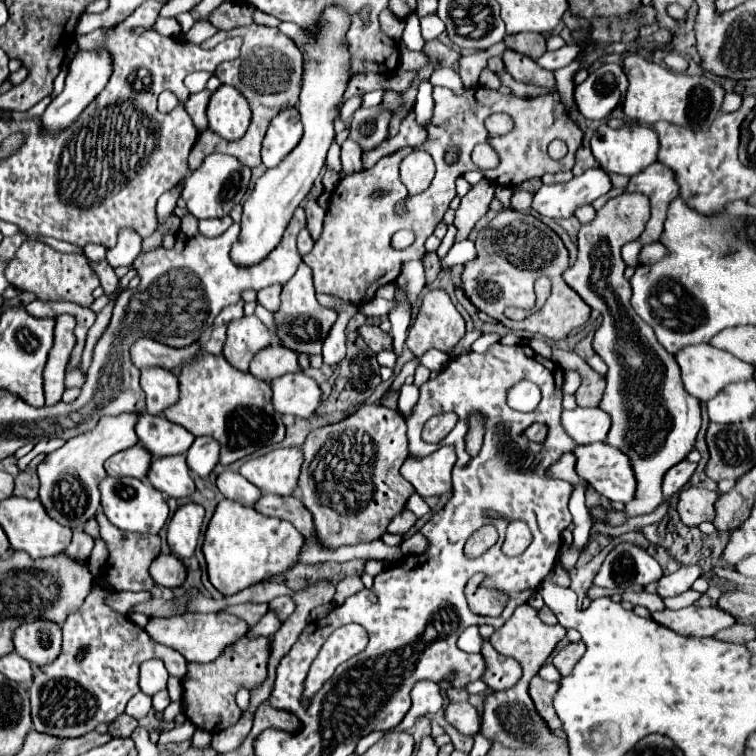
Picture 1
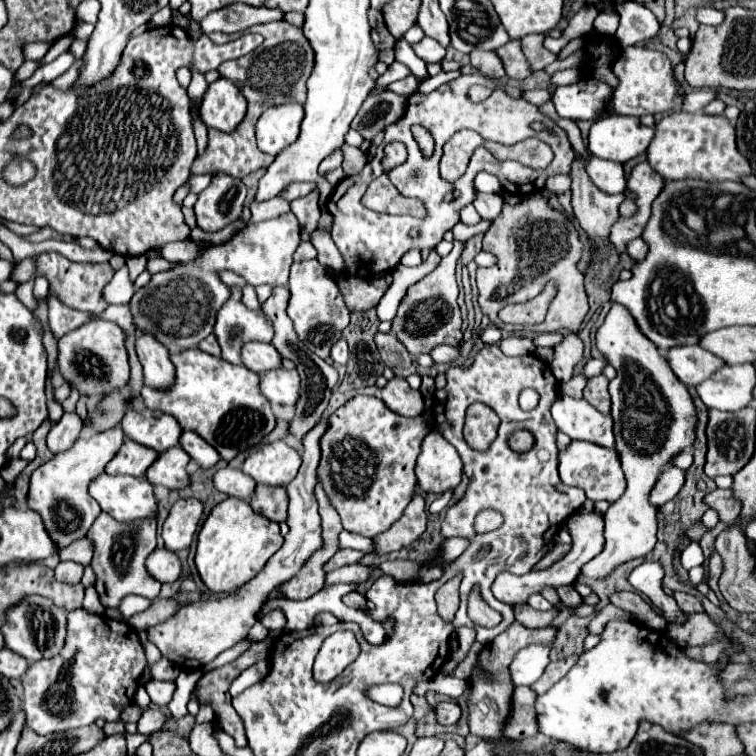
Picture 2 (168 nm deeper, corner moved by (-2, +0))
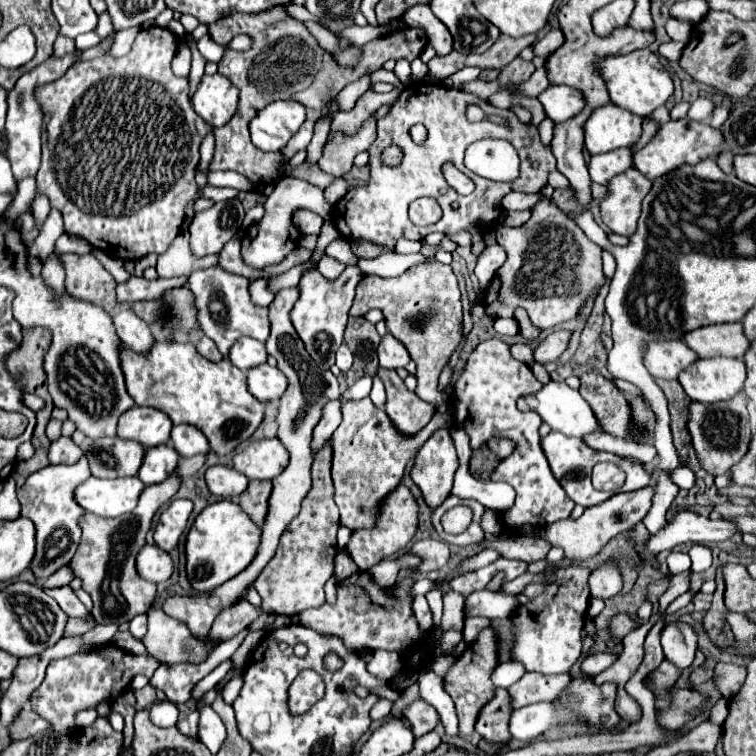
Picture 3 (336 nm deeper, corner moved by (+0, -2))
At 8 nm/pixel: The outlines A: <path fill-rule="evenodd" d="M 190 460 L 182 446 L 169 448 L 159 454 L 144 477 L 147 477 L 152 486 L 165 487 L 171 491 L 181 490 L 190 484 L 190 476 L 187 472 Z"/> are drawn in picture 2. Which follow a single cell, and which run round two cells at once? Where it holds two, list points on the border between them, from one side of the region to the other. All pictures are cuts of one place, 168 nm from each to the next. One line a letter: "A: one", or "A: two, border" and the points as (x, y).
A: one

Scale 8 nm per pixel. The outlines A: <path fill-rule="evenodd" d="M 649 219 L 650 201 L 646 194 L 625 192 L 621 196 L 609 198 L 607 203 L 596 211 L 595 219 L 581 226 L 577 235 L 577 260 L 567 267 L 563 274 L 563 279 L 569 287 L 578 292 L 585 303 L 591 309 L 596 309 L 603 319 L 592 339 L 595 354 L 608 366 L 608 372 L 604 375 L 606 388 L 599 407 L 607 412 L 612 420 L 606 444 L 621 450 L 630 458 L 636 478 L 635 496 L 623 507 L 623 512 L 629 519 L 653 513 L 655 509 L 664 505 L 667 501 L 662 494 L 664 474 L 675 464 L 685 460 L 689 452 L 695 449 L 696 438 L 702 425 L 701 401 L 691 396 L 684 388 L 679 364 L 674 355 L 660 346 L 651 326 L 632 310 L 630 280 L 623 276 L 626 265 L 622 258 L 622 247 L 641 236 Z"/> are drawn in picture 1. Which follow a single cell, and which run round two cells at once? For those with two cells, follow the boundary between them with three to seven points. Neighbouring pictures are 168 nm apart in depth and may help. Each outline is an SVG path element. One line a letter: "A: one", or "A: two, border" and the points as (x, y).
A: one

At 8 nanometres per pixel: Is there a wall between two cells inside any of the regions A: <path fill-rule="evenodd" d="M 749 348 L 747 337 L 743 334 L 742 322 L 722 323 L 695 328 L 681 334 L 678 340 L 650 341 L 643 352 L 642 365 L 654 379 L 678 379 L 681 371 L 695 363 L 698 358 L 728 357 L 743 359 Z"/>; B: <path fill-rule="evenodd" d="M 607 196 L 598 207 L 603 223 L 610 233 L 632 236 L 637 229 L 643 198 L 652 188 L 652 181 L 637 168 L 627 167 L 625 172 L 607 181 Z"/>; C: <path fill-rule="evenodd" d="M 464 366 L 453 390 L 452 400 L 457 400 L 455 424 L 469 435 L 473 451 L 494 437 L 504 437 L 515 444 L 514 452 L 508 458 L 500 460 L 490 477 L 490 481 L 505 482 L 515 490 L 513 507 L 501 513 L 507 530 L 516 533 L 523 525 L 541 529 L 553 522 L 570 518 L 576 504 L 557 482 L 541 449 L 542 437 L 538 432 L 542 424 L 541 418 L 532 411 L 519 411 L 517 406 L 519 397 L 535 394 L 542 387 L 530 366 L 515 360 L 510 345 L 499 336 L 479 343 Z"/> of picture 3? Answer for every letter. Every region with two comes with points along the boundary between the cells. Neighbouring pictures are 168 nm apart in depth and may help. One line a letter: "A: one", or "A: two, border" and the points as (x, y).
A: two, border (681, 338), (690, 348), (699, 357)
B: one
C: one

